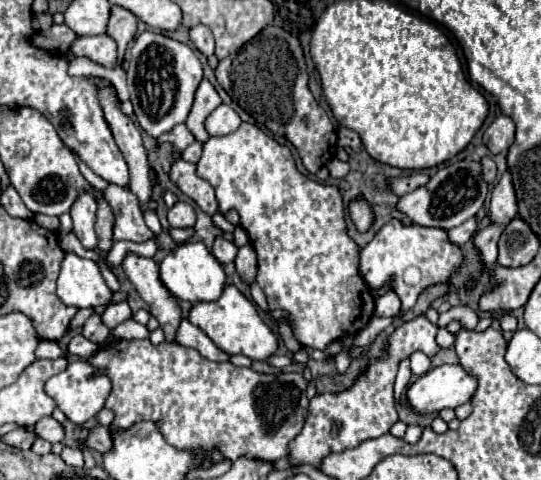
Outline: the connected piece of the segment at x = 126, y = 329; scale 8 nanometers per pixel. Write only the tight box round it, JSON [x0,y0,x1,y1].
[112,319,150,339]

